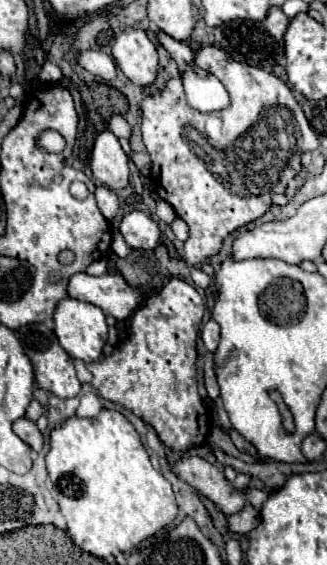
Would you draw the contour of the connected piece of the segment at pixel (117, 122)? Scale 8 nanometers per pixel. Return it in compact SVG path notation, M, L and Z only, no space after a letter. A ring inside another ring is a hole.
M114 114L114 116L108 120L108 130L114 132L114 136L118 136L118 138L130 138L130 136L132 136L130 124L128 124L120 114Z

